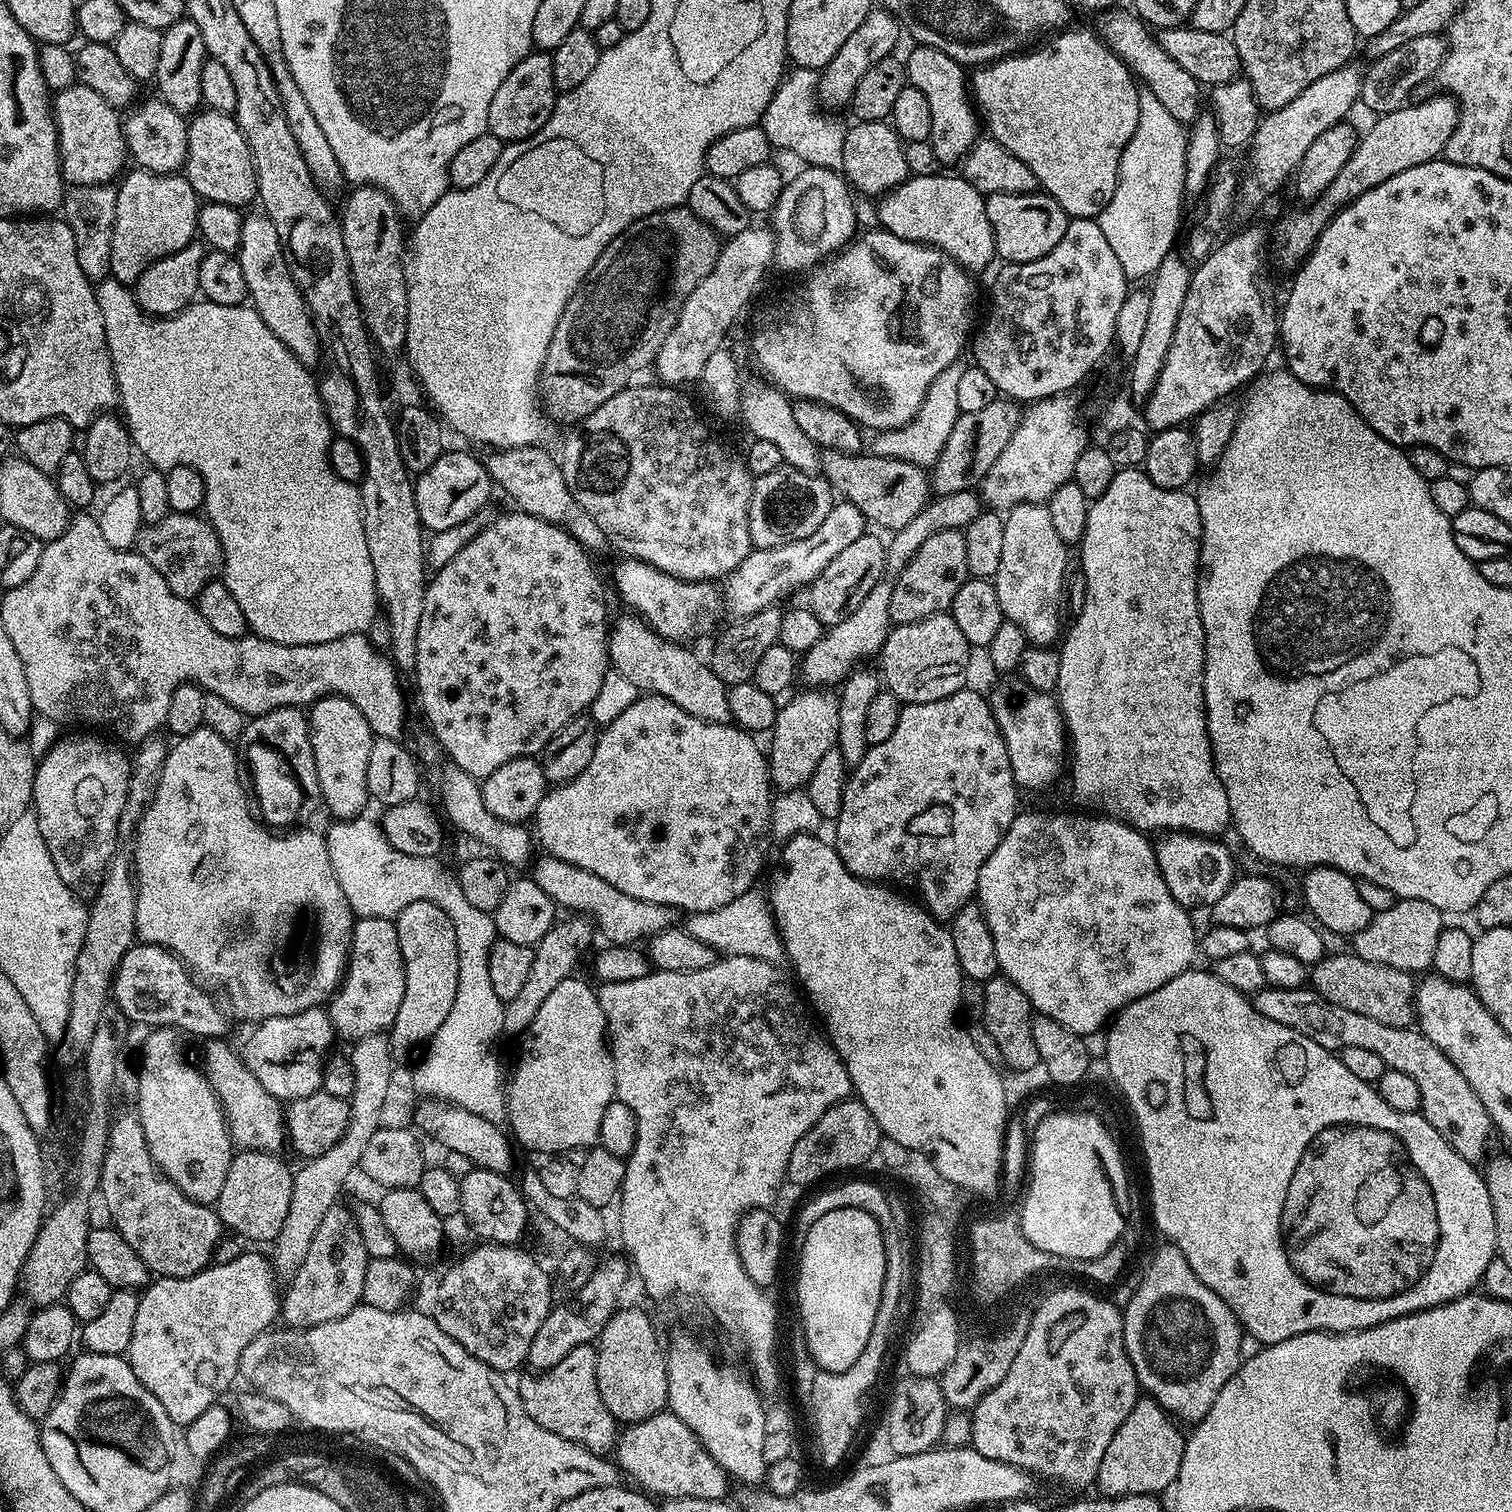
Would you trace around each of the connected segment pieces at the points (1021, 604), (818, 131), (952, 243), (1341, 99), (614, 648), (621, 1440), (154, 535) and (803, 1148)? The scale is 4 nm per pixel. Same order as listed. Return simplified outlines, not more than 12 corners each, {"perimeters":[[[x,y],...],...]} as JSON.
{"perimeters":[[[1043,503],[1004,516],[994,577],[1033,645],[1061,635],[1069,545]],[[793,67],[766,106],[773,149],[840,170],[846,128],[818,107],[818,76]],[[909,175],[879,227],[969,273],[997,259],[985,193],[963,175]],[[1361,69],[1310,82],[1261,119],[1256,169],[1238,200],[1256,208],[1295,173],[1314,138],[1360,98]],[[626,612],[611,667],[694,718],[732,720],[728,688],[691,647]],[[670,1410],[627,1425],[614,1460],[652,1498],[723,1500],[728,1473]],[[200,514],[144,524],[134,548],[183,600],[224,567]],[[859,1098],[830,1106],[794,1146],[787,1183],[867,1165],[882,1133]]]}

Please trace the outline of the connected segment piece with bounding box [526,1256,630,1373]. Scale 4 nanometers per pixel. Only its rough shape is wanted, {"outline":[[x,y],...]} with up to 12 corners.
{"outline":[[601,1259],[586,1286],[546,1314],[527,1367],[558,1366],[599,1340],[618,1311],[627,1259]]}

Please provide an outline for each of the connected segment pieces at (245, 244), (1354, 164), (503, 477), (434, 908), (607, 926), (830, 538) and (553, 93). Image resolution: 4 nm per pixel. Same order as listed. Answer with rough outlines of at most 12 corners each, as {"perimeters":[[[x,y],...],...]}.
{"perimeters":[[[245,215],[248,300],[305,366],[322,360],[308,301],[268,216]],[[1453,97],[1379,117],[1308,212],[1281,218],[1289,270],[1345,204],[1443,157],[1460,121]],[[541,445],[494,450],[484,465],[519,511],[608,546]],[[410,902],[393,1053],[427,1045],[458,994],[454,922]],[[547,854],[530,872],[561,909],[608,944],[639,945],[673,927],[677,909],[614,890]],[[833,503],[814,534],[753,548],[723,581],[743,618],[807,589],[865,532],[858,506]],[[551,51],[529,52],[494,90],[488,132],[505,142],[546,126]]]}

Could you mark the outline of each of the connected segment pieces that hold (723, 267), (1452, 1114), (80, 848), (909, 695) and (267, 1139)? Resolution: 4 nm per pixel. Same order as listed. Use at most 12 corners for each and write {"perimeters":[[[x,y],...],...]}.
{"perimeters":[[[771,227],[723,241],[654,361],[699,381],[770,268]],[[1266,986],[1258,1014],[1323,1048],[1374,1050],[1422,1090],[1420,1112],[1462,1158],[1494,1127],[1462,1070],[1415,1027],[1386,1026],[1308,986]],[[68,736],[32,808],[58,878],[99,888],[117,855],[125,749]],[[948,612],[895,625],[883,687],[901,705],[967,685],[970,645]],[[209,1039],[202,1068],[232,1143],[279,1153],[285,1109],[227,1044]]]}

